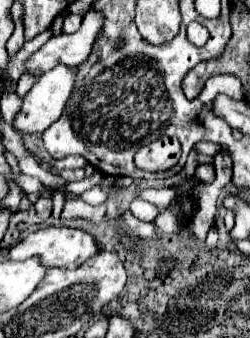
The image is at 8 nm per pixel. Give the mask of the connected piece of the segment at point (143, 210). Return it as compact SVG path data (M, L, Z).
M132 200L130 204L130 212L140 218L140 220L146 220L146 222L152 222L156 216L158 216L158 208L150 202L144 202L144 200Z

